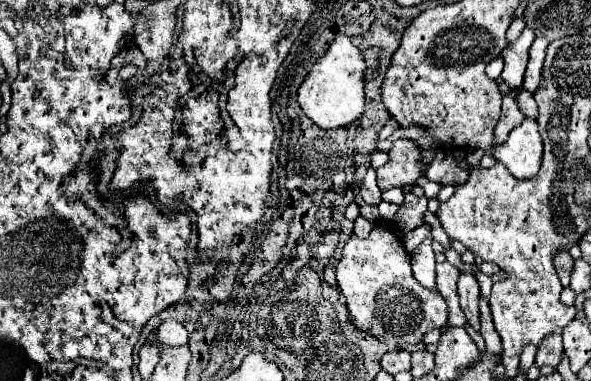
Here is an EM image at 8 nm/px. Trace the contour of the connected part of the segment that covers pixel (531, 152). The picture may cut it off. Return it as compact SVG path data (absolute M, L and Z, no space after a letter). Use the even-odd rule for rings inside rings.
M525 118L523 124L509 134L507 142L493 152L493 158L503 162L515 178L529 180L539 172L541 154L543 142L539 136L537 122Z

